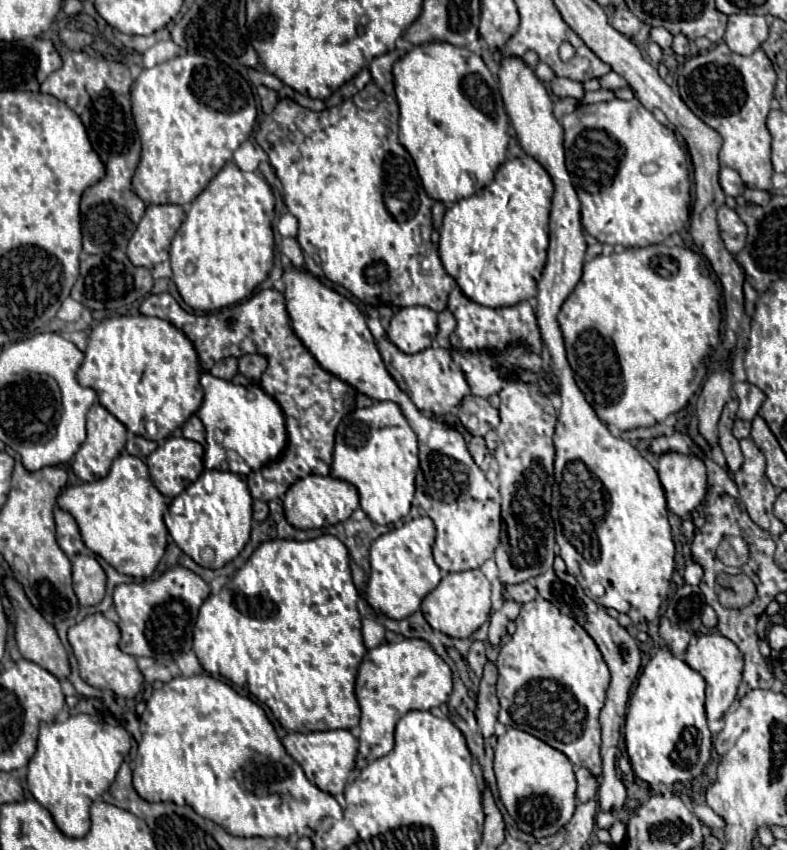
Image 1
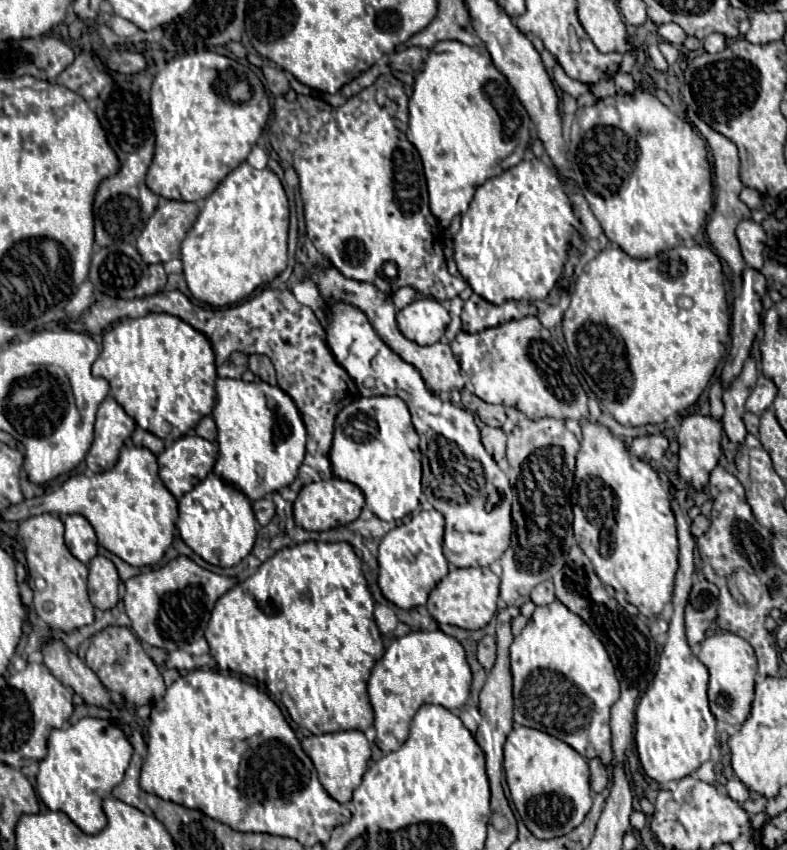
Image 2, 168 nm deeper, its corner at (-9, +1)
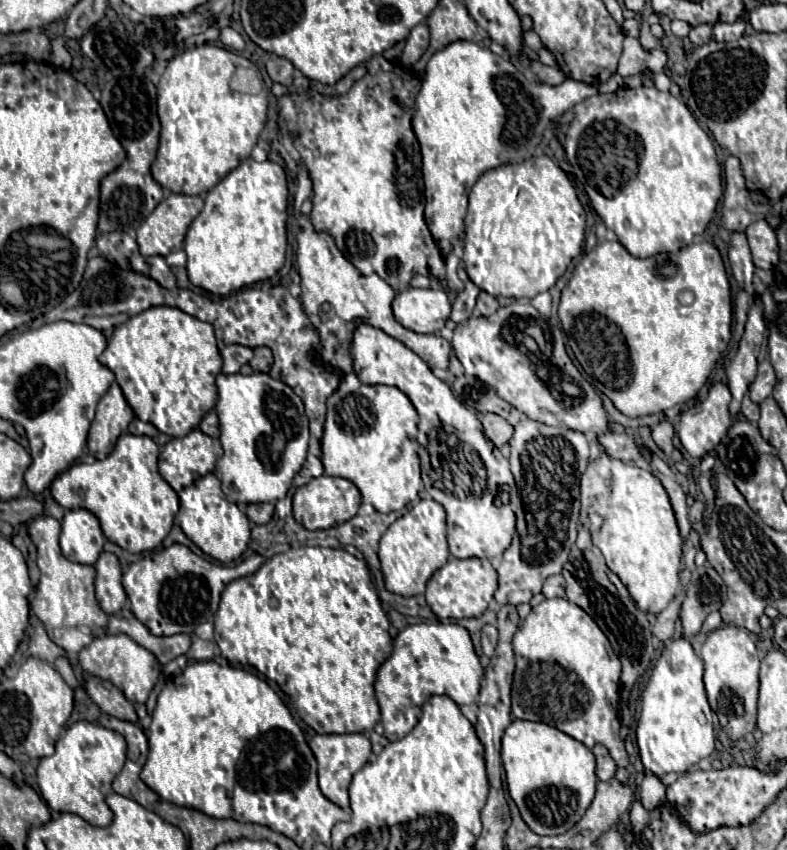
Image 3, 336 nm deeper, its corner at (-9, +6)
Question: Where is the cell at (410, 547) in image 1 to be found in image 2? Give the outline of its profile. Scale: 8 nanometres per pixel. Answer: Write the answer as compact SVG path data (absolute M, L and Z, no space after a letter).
M437 510L413 514L407 524L393 528L379 544L379 588L395 606L409 610L423 606L429 592L447 576L447 560L441 550L445 520Z

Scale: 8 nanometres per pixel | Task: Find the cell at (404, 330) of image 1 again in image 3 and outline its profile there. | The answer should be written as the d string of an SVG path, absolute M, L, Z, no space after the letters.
M405 289L393 299L395 319L423 335L437 333L445 327L451 315L451 303L441 289Z

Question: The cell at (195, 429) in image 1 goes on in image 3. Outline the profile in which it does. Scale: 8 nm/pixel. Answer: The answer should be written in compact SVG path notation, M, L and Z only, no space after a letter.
M211 409L203 421L201 421L201 427L199 427L203 433L207 433L209 437L217 437L219 435L219 419L217 419L217 413Z

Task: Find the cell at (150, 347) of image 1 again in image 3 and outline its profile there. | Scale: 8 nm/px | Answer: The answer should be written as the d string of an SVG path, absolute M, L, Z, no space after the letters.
M151 307L115 327L113 337L109 339L109 345L101 353L99 361L115 373L115 379L135 415L141 421L153 423L161 433L171 437L185 437L191 429L197 429L203 415L215 407L215 377L221 373L223 361L217 349L213 327L177 307Z

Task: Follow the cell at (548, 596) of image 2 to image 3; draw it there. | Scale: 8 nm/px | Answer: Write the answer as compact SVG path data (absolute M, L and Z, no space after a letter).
M551 575L547 577L547 581L543 583L541 593L545 597L565 597L565 581L561 575Z

